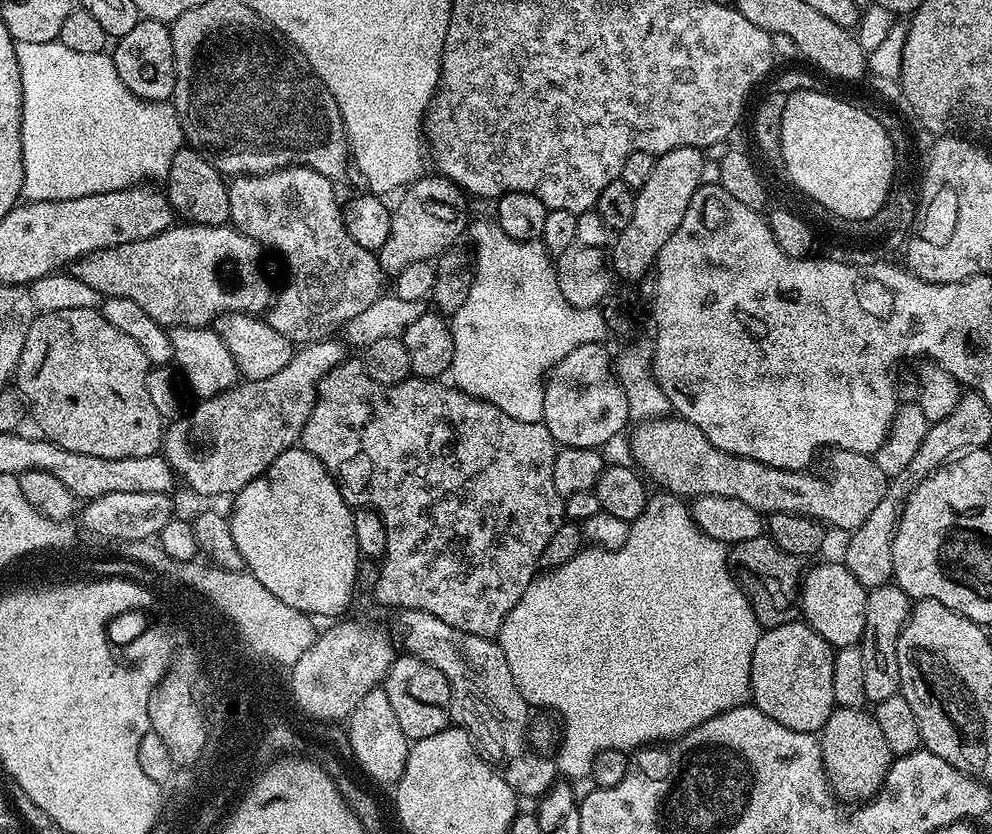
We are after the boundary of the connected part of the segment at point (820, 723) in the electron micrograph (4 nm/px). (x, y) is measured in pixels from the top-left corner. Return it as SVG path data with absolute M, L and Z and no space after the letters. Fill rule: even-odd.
M786 622L777 628L761 631L758 646L754 646L752 659L752 695L751 703L762 714L770 714L774 722L799 732L819 733L837 707L834 698L834 649L826 643L810 625L797 622Z

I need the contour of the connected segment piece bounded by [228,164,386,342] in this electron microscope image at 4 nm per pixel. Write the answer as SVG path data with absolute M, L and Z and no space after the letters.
M294 164L290 168L276 168L273 172L263 172L257 176L241 174L228 184L231 227L237 228L239 232L246 234L251 240L256 241L261 249L268 250L268 248L273 248L284 259L284 285L278 288L278 291L275 293L274 299L266 313L266 319L270 326L274 326L274 330L278 330L278 334L282 334L287 340L293 342L323 340L339 333L344 325L350 322L350 318L355 318L357 314L362 314L362 310L366 310L374 302L378 302L378 298L385 295L386 292L386 288L384 288L386 274L380 268L379 255L366 250L362 246L358 246L358 242L354 242L354 238L350 238L350 234L346 234L342 204L341 201L336 201L336 192L332 189L332 184L333 181L329 177L318 174L309 168L304 168L300 164Z

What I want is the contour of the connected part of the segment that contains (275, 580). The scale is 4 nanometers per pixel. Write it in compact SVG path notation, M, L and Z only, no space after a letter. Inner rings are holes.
M297 446L278 454L278 458L274 458L274 462L268 467L268 471L251 480L241 492L235 493L232 502L230 530L234 530L234 543L238 546L238 551L242 553L245 569L251 572L254 578L258 578L258 582L262 582L262 586L266 586L266 590L270 590L270 594L274 594L274 598L282 598L282 602L286 602L286 606L294 606L294 610L306 612L313 618L336 616L351 602L352 594L354 595L357 591L355 572L358 570L359 562L362 559L358 538L354 538L354 518L352 517L354 509L352 505L344 501L335 478L326 470L326 466L322 466L322 462L318 462L318 458L314 458L314 454L307 452L303 446Z

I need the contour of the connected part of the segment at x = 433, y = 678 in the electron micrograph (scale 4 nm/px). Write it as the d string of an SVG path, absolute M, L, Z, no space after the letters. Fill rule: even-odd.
M411 654L397 655L390 670L384 675L382 687L386 698L390 698L390 706L398 718L398 726L402 726L402 734L406 734L409 742L430 738L430 734L438 734L449 727L450 683L446 680L445 674L430 662Z

